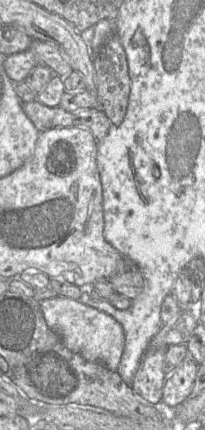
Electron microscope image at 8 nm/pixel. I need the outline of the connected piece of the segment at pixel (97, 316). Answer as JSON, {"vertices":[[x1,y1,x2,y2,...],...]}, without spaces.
{"vertices":[[57,296,39,303,46,324,68,349,86,360,100,362,112,371,117,370,125,346,124,330,118,321,103,311,67,297]]}

